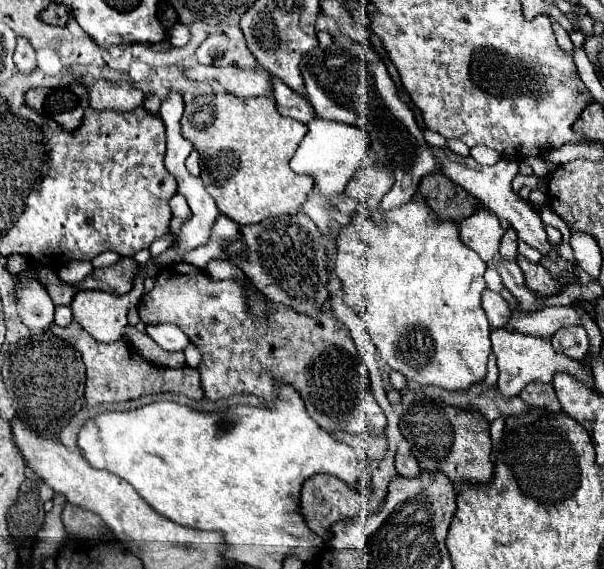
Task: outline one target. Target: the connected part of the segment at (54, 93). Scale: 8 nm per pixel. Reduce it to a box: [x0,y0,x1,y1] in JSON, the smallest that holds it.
[26,83,90,131]

